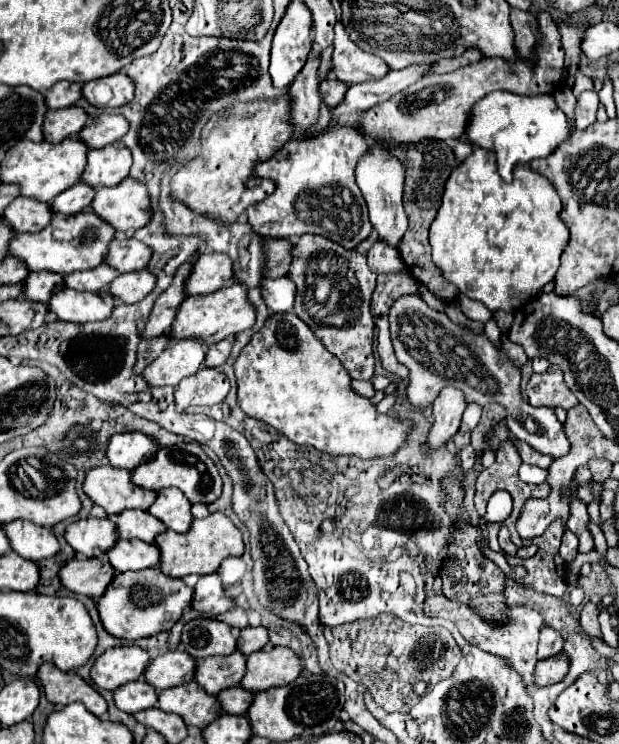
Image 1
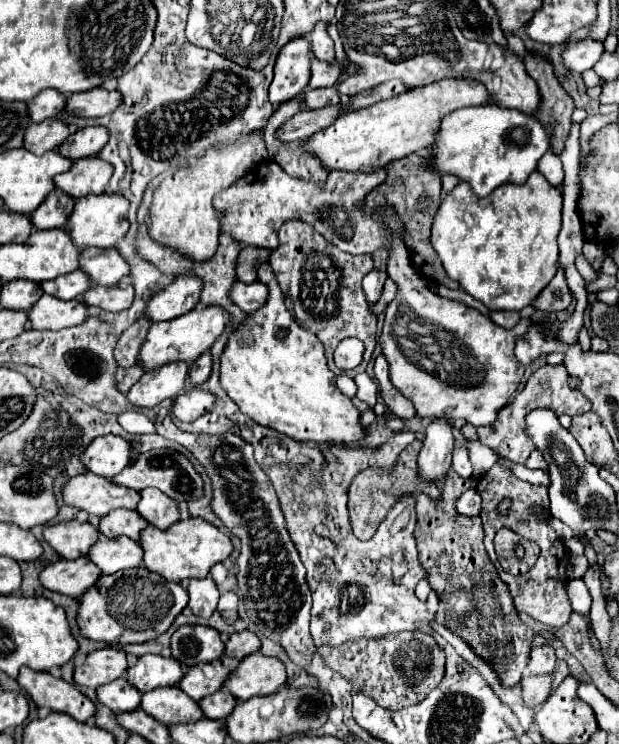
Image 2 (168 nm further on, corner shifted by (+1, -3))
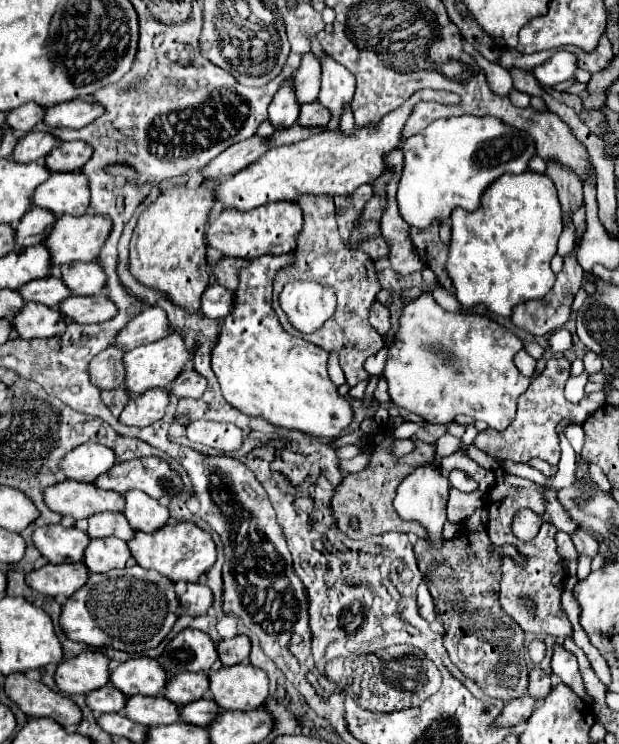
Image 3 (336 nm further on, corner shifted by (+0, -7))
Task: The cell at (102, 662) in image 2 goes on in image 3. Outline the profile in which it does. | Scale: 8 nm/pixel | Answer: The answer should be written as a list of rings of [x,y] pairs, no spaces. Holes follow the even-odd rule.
[[[82,651],[80,655],[66,659],[58,665],[54,675],[56,687],[66,695],[88,695],[90,691],[108,685],[108,663],[110,659],[100,651]]]

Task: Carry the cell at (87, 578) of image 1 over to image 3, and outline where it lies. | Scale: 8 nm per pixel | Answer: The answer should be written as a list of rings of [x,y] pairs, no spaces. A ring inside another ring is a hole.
[[[82,561],[62,563],[62,565],[46,563],[44,567],[26,573],[26,583],[34,591],[56,597],[60,601],[64,601],[74,591],[78,591],[78,587],[86,583],[86,579],[88,579],[88,569]]]

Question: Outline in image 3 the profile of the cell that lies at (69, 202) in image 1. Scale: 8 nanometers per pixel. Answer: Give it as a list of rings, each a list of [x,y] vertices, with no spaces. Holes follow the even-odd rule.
[[[32,207],[26,211],[22,221],[14,229],[14,239],[16,247],[32,247],[36,245],[36,237],[46,237],[50,233],[50,227],[54,223],[54,215],[46,215],[46,211],[38,211],[38,207]]]

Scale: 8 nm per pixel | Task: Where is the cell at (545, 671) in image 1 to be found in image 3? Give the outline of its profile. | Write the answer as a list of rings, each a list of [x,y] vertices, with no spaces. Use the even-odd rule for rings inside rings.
[[[528,695],[506,703],[502,713],[496,717],[494,727],[516,727],[516,725],[524,723],[530,717],[530,713],[534,711],[534,705],[536,705],[536,699],[530,699]]]

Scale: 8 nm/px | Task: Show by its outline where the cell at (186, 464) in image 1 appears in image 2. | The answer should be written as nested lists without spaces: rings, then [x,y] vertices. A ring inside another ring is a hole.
[[[153,449],[147,453],[139,453],[135,457],[135,461],[129,463],[129,467],[125,467],[125,471],[121,471],[121,475],[115,475],[111,481],[117,485],[135,489],[135,491],[155,487],[155,489],[163,491],[165,495],[169,495],[171,499],[175,499],[175,503],[195,501],[205,495],[203,477],[197,473],[195,465],[183,453],[179,453],[175,449]]]

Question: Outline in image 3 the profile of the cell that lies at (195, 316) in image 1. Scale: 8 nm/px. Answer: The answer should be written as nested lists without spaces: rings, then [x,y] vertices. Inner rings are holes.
[[[170,333],[160,341],[154,341],[154,343],[136,347],[134,351],[128,351],[122,361],[124,361],[124,369],[126,369],[124,389],[132,397],[136,397],[154,387],[168,387],[178,377],[182,367],[190,361],[190,349],[186,349],[186,343],[178,333]]]

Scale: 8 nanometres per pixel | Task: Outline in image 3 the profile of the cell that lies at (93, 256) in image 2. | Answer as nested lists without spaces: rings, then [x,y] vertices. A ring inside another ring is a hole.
[[[98,261],[72,263],[70,267],[62,267],[62,281],[64,281],[64,285],[70,289],[72,295],[98,295],[98,293],[102,293],[102,289],[104,289],[106,273],[102,271],[102,267],[98,267]]]

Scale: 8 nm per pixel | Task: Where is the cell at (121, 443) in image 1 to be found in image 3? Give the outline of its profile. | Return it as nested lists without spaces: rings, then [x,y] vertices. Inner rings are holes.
[[[84,443],[68,451],[62,461],[58,463],[60,471],[64,471],[66,479],[80,481],[80,483],[92,483],[102,471],[110,469],[114,465],[114,453],[112,449],[100,445],[100,443]]]

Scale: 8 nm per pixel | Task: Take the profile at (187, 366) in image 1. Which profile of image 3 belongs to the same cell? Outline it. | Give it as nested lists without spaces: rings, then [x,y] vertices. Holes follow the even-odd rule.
[[[148,391],[146,395],[138,395],[138,399],[130,399],[118,421],[130,427],[148,427],[164,417],[168,401],[170,395],[166,391]]]

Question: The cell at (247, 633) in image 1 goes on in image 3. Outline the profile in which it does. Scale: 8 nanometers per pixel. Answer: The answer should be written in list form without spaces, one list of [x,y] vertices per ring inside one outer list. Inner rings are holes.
[[[246,635],[224,639],[218,643],[218,653],[220,653],[220,661],[224,667],[244,663],[250,655],[250,639]]]

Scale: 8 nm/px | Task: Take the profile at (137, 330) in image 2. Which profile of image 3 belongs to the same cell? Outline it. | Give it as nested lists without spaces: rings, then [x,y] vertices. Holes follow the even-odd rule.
[[[110,345],[102,353],[98,353],[90,361],[90,379],[92,379],[92,385],[96,385],[100,391],[122,387],[122,379],[124,379],[122,355],[124,353],[118,351],[118,347],[114,347],[114,345]]]

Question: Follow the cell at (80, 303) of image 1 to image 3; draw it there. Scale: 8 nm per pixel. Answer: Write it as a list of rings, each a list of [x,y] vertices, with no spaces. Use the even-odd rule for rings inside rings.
[[[26,303],[18,315],[10,321],[12,329],[20,339],[36,339],[36,337],[54,337],[58,331],[66,329],[66,323],[60,311],[42,307],[40,303]]]

